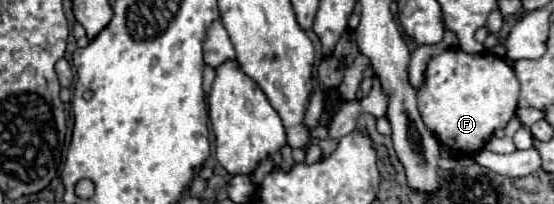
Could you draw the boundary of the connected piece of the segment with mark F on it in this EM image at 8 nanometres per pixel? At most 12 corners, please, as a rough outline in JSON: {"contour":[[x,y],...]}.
{"contour":[[498,55],[430,61],[418,109],[452,155],[474,155],[516,111]]}

